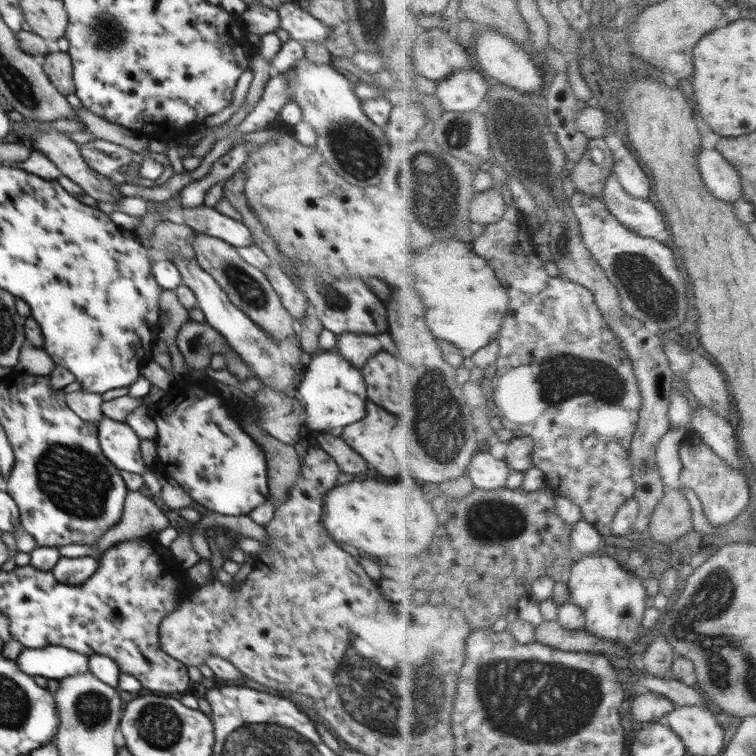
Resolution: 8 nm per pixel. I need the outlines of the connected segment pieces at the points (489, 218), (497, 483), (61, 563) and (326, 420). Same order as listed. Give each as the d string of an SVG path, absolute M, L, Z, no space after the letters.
M498 187L477 193L471 208L471 220L473 222L489 225L504 220L507 211L504 194Z
M478 452L469 466L475 487L499 489L508 484L511 466L507 459L499 459L491 452Z
M61 556L51 573L58 582L76 586L86 582L96 572L98 565L98 558L91 556L76 558Z
M314 350L305 367L304 379L297 386L296 397L306 412L305 425L312 430L344 428L366 414L366 384L361 369L348 362L339 352Z

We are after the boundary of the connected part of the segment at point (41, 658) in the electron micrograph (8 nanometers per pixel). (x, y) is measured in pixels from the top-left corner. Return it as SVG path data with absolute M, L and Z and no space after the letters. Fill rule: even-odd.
M64 646L25 648L14 662L20 672L28 676L41 676L58 682L68 676L90 672L89 658Z

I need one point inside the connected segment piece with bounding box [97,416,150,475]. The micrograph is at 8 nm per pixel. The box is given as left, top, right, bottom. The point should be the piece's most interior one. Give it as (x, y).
(120, 444)

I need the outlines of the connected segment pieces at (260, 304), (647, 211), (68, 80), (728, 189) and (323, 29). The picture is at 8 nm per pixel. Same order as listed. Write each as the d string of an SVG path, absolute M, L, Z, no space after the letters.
M194 231L193 247L196 252L194 260L197 264L224 289L232 304L247 314L258 327L278 342L298 335L298 324L282 304L270 281L262 271L245 262L236 251L235 246L215 236L210 236L208 233Z
M617 172L608 179L602 199L624 224L642 236L658 237L666 226L670 226L666 224L666 214L662 214L662 209L656 208L654 202L634 197L624 189Z
M67 52L48 53L42 64L51 83L64 95L74 94L76 87L73 81L73 64Z
M704 148L698 160L706 184L717 198L730 200L734 204L740 198L745 199L744 190L740 188L740 172L724 158L720 150Z
M294 2L279 4L277 13L280 27L290 34L290 39L301 42L314 41L325 44L325 38L333 32L332 26L322 24L308 11L300 9Z

